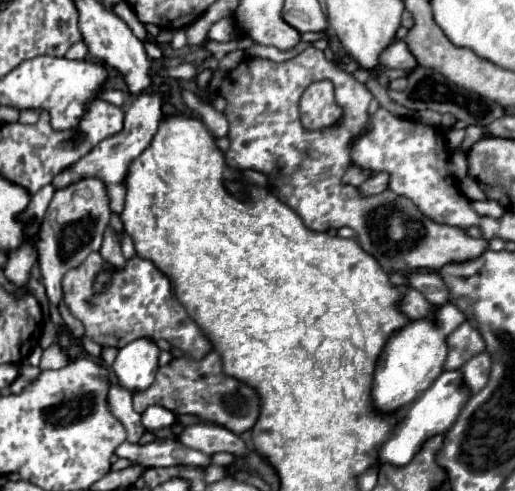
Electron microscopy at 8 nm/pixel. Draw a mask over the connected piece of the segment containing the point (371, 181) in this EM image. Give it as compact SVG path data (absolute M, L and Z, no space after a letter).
M378 174L378 176L374 176L374 178L368 178L368 180L358 188L358 192L360 192L360 196L366 198L366 196L374 196L374 194L384 192L386 186L388 186L388 174Z

